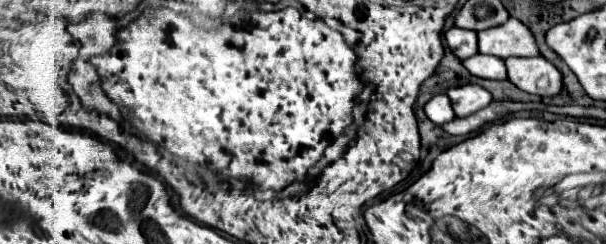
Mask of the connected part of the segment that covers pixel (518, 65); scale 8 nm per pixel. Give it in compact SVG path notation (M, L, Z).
M543 56L507 58L509 80L523 92L553 98L563 90L563 74Z

